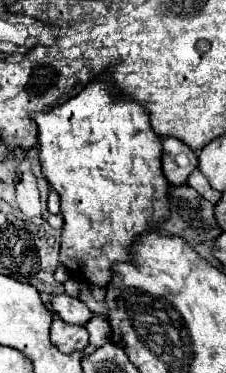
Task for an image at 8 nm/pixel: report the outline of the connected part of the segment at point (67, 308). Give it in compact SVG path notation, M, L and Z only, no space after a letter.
M51 294L49 296L51 308L55 314L59 314L59 318L67 324L87 324L89 318L93 316L93 312L79 300L67 294Z

